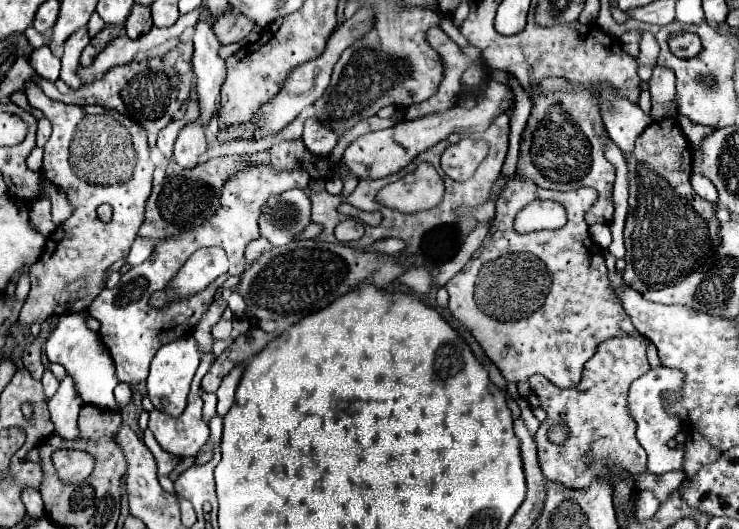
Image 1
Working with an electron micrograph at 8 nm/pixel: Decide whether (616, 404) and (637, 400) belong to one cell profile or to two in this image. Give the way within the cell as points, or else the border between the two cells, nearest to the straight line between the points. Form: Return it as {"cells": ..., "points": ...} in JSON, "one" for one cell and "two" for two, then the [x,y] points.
{"cells":"two","points":[[647,472],[647,453],[638,441],[635,421],[631,418],[627,404],[631,384],[650,371],[651,368]]}

